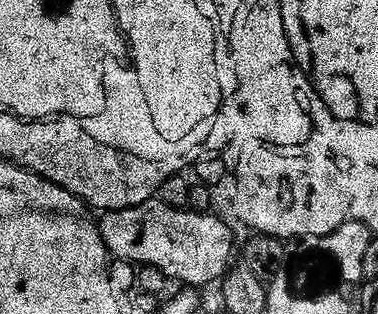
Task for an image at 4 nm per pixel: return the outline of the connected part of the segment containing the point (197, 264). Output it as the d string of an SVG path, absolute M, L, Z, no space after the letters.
M158 197L123 211L107 211L101 216L100 226L107 252L115 260L142 267L154 266L166 275L167 280L174 282L175 279L178 285L186 289L203 289L202 287L208 286L209 283L217 284L225 278L236 259L234 257L234 235L230 232L231 224L227 220L217 219L212 213L193 211L185 207L173 207L163 203Z

